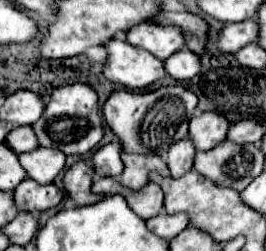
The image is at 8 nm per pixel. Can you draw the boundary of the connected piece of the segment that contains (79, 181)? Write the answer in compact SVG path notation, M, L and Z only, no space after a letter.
M85 162L73 164L65 174L63 174L63 188L69 194L71 200L75 200L77 206L87 206L99 202L103 196L91 192L91 176L93 168L87 166Z

